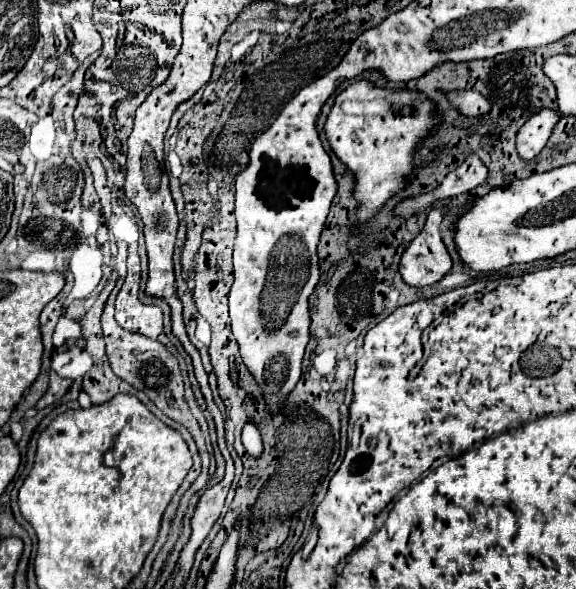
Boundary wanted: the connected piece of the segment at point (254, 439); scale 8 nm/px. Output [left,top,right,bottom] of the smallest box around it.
[242,422,262,456]

